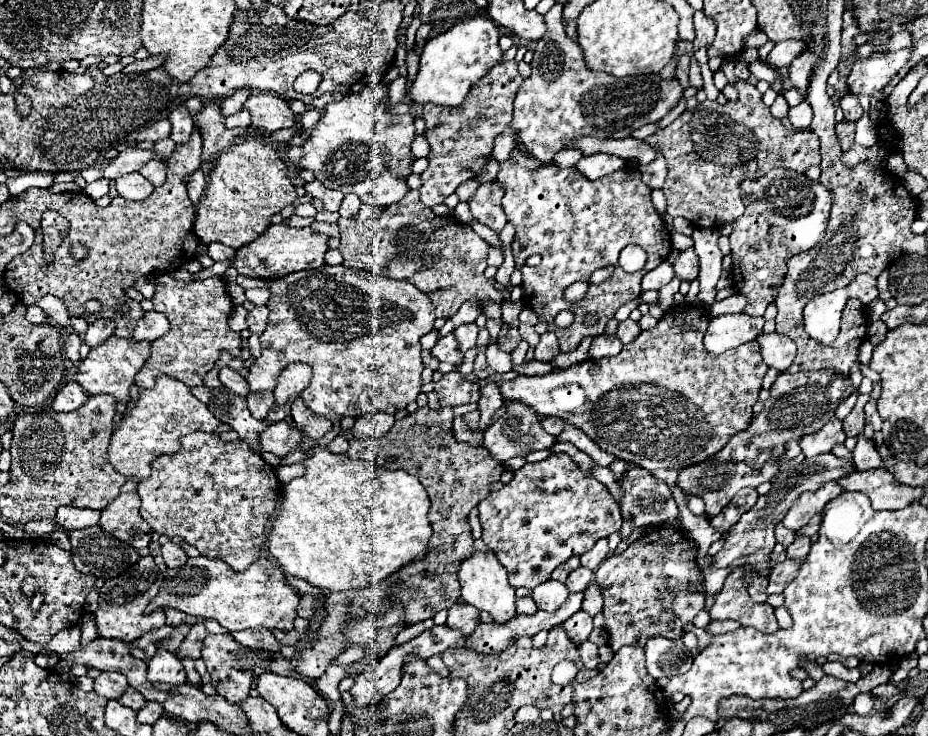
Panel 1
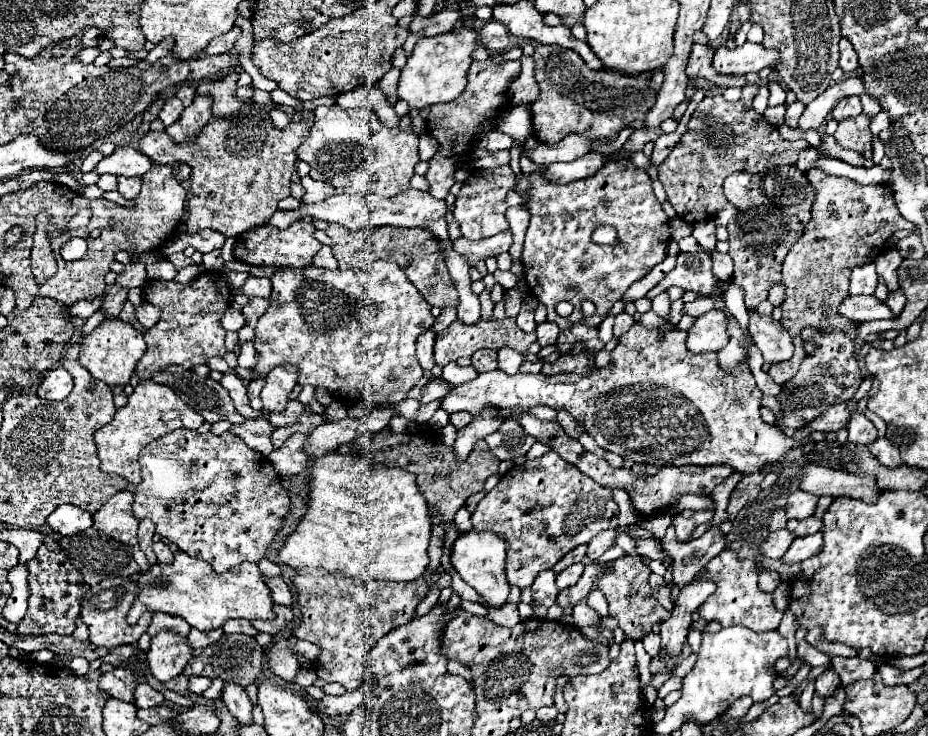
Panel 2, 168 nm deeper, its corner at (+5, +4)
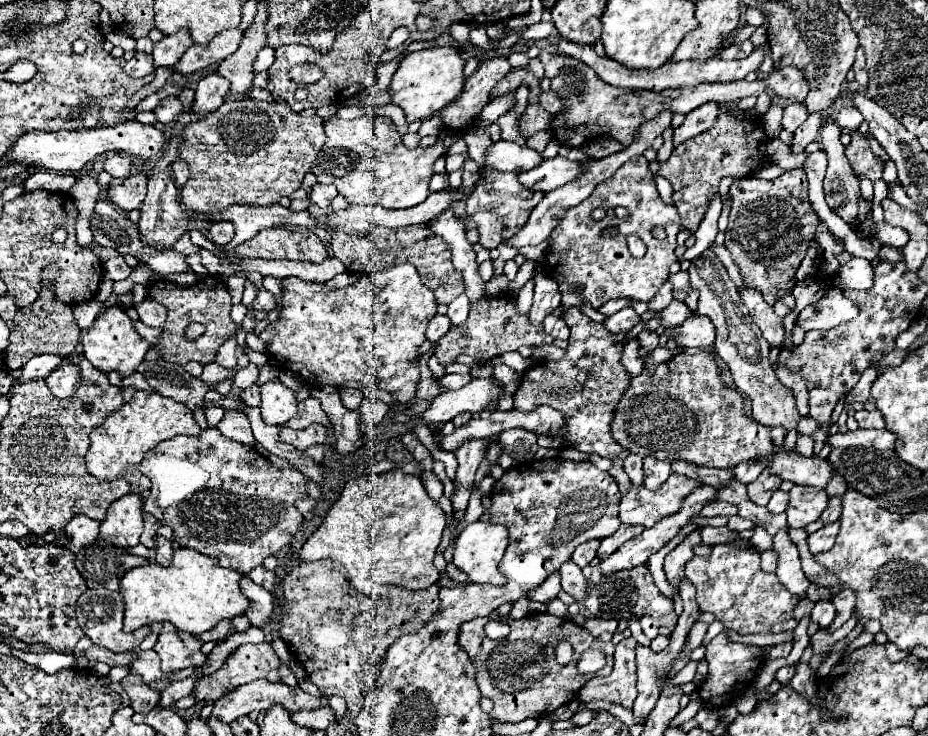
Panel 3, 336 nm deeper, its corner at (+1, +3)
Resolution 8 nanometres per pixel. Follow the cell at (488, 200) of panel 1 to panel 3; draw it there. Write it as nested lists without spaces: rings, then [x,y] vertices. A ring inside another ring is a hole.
[[[485,172],[485,178],[477,182],[473,194],[467,198],[467,214],[477,222],[477,230],[481,234],[479,244],[487,250],[497,248],[501,242],[515,236],[525,222],[529,220],[531,210],[541,202],[541,192],[531,192],[517,180],[517,174],[509,172]]]

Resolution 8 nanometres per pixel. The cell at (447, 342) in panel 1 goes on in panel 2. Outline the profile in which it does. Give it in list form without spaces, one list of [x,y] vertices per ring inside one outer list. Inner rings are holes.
[[[505,319],[503,325],[497,325],[493,321],[479,321],[477,325],[461,325],[461,321],[453,321],[445,331],[441,331],[435,337],[435,363],[445,367],[451,361],[457,361],[459,357],[471,357],[477,349],[489,347],[489,349],[501,349],[511,347],[519,353],[527,353],[527,347],[535,341],[535,333],[521,333],[517,329],[515,319]]]

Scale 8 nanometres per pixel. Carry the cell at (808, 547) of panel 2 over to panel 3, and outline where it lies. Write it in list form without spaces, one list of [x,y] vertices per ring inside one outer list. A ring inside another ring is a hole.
[[[839,520],[837,522],[831,522],[827,526],[823,526],[821,530],[817,530],[815,534],[809,536],[809,548],[811,548],[811,554],[819,554],[819,552],[827,552],[831,550],[831,546],[835,544],[835,536],[839,532]]]

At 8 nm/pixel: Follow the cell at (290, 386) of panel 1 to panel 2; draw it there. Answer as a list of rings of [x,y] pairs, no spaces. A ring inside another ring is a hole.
[[[277,365],[275,369],[271,369],[265,379],[267,383],[261,391],[263,409],[283,411],[289,401],[289,393],[297,385],[297,377],[299,377],[299,369],[293,365]]]

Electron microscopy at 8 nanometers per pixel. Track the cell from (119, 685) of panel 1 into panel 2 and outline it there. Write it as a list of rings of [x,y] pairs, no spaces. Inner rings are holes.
[[[117,667],[99,677],[99,689],[121,701],[133,699],[135,685],[137,685],[137,681],[135,681],[133,673],[129,673],[129,669],[125,669],[125,667]]]

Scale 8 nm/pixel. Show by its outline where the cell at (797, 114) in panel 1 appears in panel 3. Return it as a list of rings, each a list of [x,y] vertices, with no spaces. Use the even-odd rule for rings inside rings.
[[[801,102],[787,104],[783,120],[781,120],[781,128],[789,130],[789,132],[795,132],[807,120],[807,116],[809,116],[809,112],[807,112],[805,104],[801,104]]]

